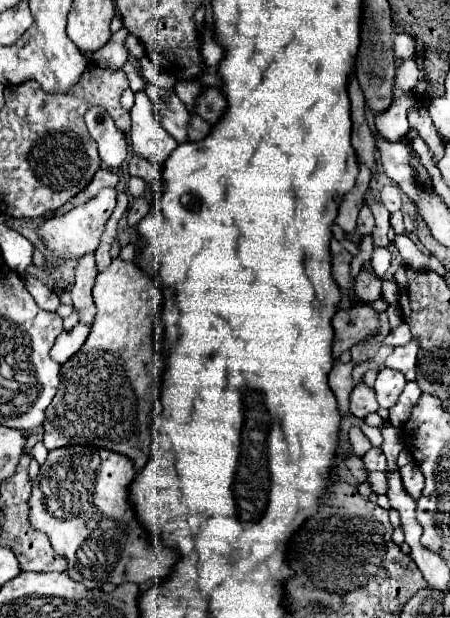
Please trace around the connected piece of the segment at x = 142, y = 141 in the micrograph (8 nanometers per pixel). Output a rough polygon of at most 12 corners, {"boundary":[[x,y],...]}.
{"boundary":[[144,91],[135,94],[133,154],[163,168],[177,142],[157,122]]}

